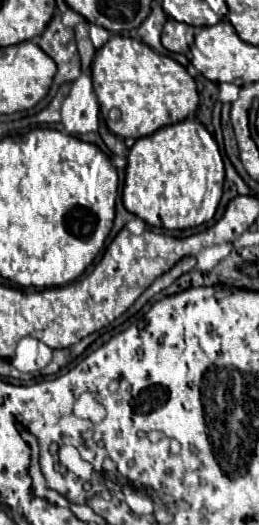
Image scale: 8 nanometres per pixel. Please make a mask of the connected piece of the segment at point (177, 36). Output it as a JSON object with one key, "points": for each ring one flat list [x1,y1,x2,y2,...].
{"points":[[169,19,163,27,161,43,171,53,187,53,193,43,193,27,187,23,179,23,175,19]]}

